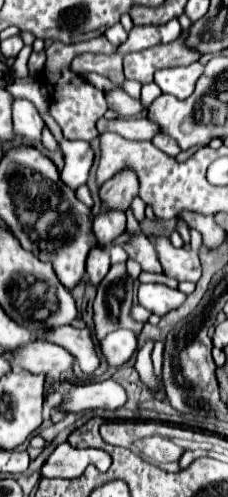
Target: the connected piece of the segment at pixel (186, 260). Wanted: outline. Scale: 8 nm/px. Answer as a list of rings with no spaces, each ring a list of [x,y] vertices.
[[[191,229],[191,248],[174,248],[166,236],[148,236],[154,238],[154,250],[158,254],[158,262],[162,266],[162,272],[176,278],[176,280],[190,280],[198,282],[202,276],[200,268],[199,249],[203,244],[202,235],[195,229]]]

